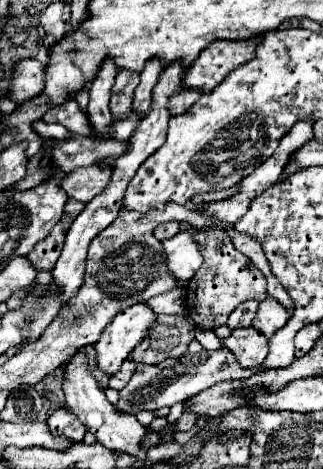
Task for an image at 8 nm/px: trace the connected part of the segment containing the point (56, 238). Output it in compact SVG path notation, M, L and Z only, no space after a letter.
M58 222L58 226L50 232L48 240L40 242L34 246L34 250L26 256L28 262L32 262L32 266L36 266L38 272L42 270L52 270L52 266L56 264L56 260L60 258L60 250L64 246L64 224Z

